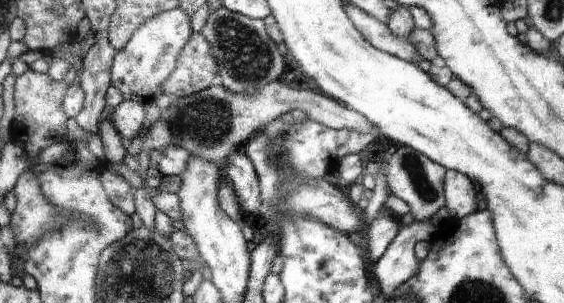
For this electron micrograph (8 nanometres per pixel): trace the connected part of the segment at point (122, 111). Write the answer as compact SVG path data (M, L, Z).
M122 100L114 109L111 121L124 139L133 139L146 127L146 107L132 100Z

